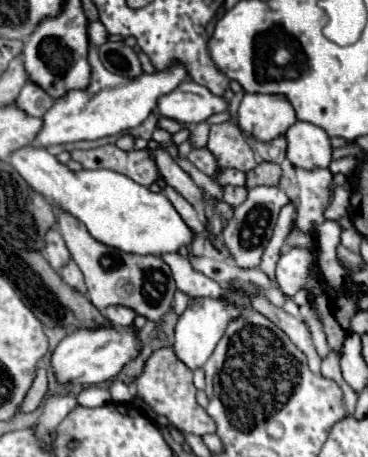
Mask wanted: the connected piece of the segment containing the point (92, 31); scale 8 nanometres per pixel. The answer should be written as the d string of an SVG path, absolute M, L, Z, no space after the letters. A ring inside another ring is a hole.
M92 22L88 26L88 36L90 36L90 42L96 42L96 46L102 46L104 42L108 42L108 32L104 30L102 22Z

